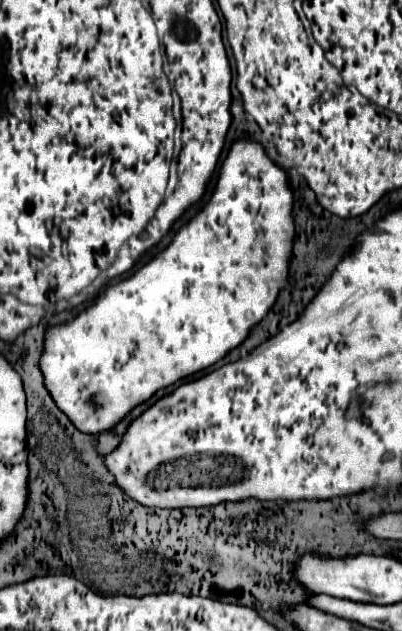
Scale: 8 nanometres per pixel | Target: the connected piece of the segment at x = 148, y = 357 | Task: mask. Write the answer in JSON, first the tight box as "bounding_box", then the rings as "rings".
{"bounding_box":[41,140,293,434],"rings":[[[245,140],[235,142],[229,150],[229,156],[225,158],[225,162],[219,170],[219,180],[217,180],[217,186],[213,190],[211,200],[205,204],[205,208],[197,216],[191,218],[189,224],[185,224],[175,234],[171,246],[167,246],[157,258],[153,258],[153,260],[139,268],[129,280],[123,280],[117,286],[107,286],[103,290],[101,298],[93,306],[83,310],[75,320],[47,330],[47,342],[45,342],[45,352],[43,352],[43,358],[41,358],[41,370],[43,370],[43,376],[45,376],[45,386],[49,386],[49,392],[51,392],[53,400],[69,416],[69,420],[73,420],[73,424],[77,424],[77,428],[81,428],[87,434],[99,434],[103,430],[109,430],[133,406],[145,402],[157,390],[169,386],[169,384],[173,384],[173,382],[177,382],[177,380],[181,380],[189,374],[195,374],[203,368],[213,366],[231,348],[239,346],[247,338],[249,330],[265,318],[265,314],[273,306],[273,302],[275,302],[275,298],[277,298],[277,294],[279,294],[279,290],[281,290],[281,286],[287,278],[287,266],[289,266],[289,256],[291,256],[291,246],[293,246],[291,208],[293,208],[293,194],[287,188],[285,172],[269,160],[269,156],[265,154],[265,150],[259,144],[245,142]]]}

